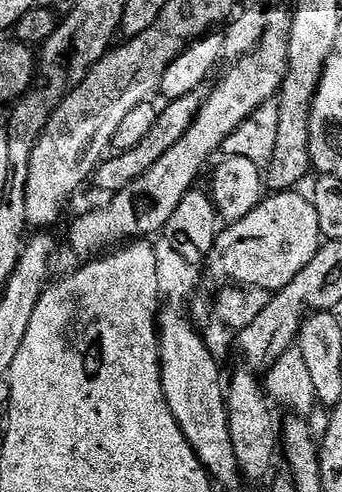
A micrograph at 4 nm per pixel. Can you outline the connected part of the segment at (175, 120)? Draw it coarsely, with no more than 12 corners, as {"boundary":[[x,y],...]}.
{"boundary":[[205,84],[169,101],[134,148],[102,162],[93,185],[115,194],[143,177],[188,132]]}

